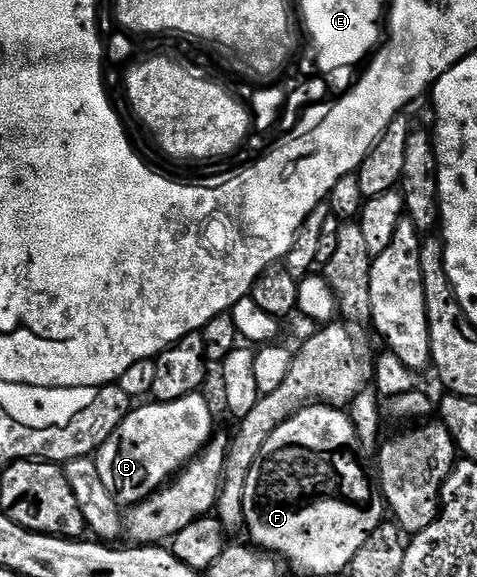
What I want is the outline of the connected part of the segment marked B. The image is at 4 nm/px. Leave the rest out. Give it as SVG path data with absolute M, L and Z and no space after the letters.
M205 394L180 397L180 401L146 401L135 406L112 437L96 452L100 478L119 504L133 505L165 487L191 459L206 448L215 434L214 415Z

